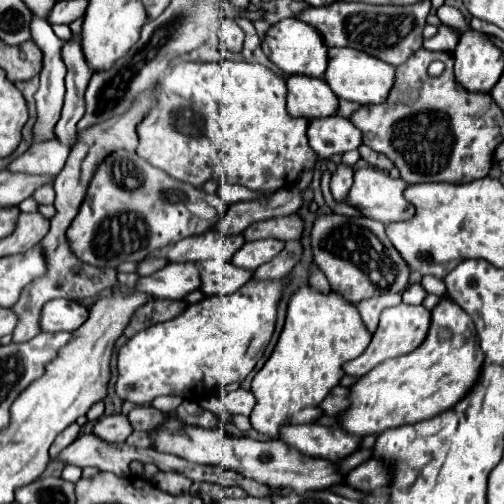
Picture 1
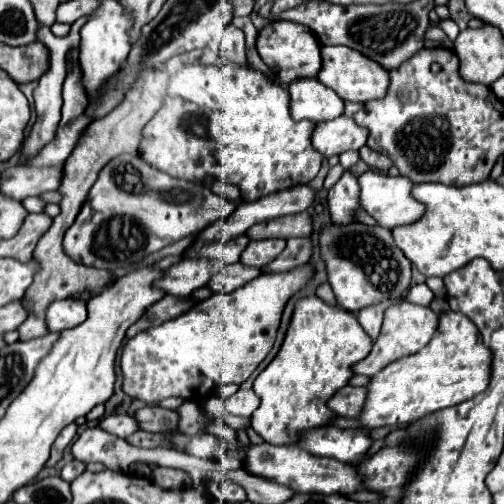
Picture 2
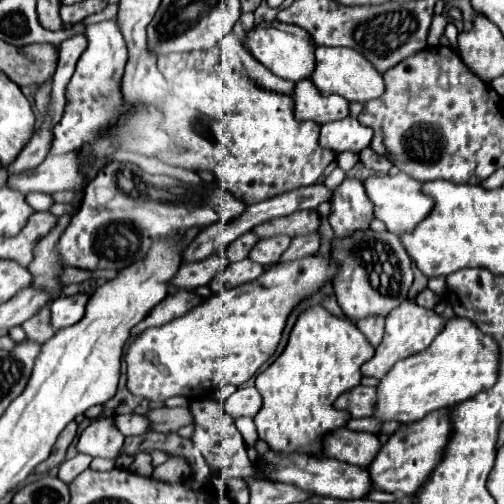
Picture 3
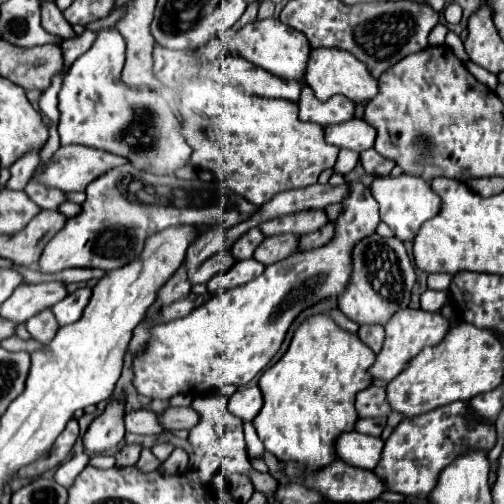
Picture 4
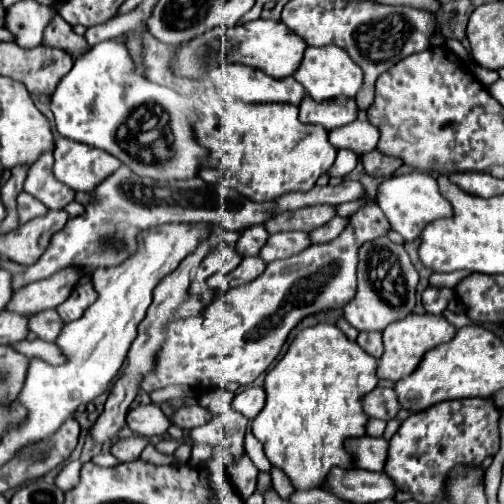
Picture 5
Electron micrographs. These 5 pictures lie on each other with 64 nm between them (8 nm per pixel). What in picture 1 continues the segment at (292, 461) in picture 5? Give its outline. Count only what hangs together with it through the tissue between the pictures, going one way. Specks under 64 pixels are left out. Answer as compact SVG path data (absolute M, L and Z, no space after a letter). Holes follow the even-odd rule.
M310 284L294 290L278 344L252 380L252 394L256 396L256 406L250 414L252 426L276 438L282 424L308 424L318 418L322 412L316 406L342 378L342 364L358 358L368 348L370 338L372 334L364 328L356 306L344 300L340 292L322 294Z

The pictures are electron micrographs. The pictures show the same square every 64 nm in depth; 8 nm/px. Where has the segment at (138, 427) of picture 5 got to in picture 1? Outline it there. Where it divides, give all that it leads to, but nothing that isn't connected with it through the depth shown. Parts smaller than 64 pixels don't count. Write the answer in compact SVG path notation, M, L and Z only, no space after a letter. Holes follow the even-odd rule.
M116 414L116 416L102 416L94 430L92 430L96 436L100 436L102 440L106 442L126 442L126 438L132 434L132 426L130 422L126 420L126 416L122 414Z

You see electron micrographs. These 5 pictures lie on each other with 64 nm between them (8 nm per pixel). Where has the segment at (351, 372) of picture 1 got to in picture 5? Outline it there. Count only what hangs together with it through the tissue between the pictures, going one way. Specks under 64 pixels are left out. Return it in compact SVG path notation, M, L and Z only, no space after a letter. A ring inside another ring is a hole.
M410 312L408 316L404 316L404 320L396 320L392 324L388 324L388 328L384 330L384 354L378 360L378 370L376 376L384 378L384 380L400 380L402 376L410 374L412 368L418 366L420 358L424 356L424 352L428 352L430 348L448 342L454 336L456 328L442 316L442 314L414 314Z

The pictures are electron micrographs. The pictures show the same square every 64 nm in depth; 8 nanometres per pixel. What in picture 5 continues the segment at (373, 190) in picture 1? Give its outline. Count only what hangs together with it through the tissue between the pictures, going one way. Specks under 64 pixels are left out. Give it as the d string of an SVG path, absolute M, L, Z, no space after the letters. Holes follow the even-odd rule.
M408 172L402 176L392 176L382 180L382 184L376 190L376 202L382 208L384 216L388 218L390 226L406 240L412 242L418 238L422 228L442 216L452 216L450 202L440 194L436 178L426 172Z

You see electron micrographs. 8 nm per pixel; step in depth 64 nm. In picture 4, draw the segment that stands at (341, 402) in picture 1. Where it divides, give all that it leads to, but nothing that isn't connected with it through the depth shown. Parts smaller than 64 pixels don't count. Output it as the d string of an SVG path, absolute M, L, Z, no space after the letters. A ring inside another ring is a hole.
M368 386L356 394L356 412L360 418L372 418L372 416L388 416L390 408L386 404L386 392L384 388Z

